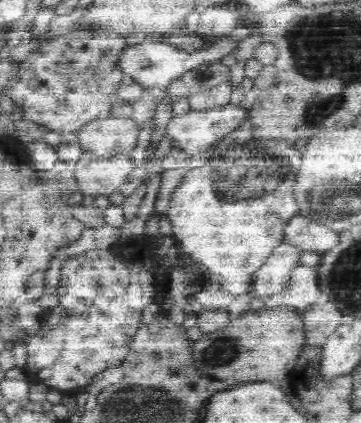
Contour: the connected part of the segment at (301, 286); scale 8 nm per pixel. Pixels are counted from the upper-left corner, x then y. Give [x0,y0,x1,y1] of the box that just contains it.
[261,264,321,310]

